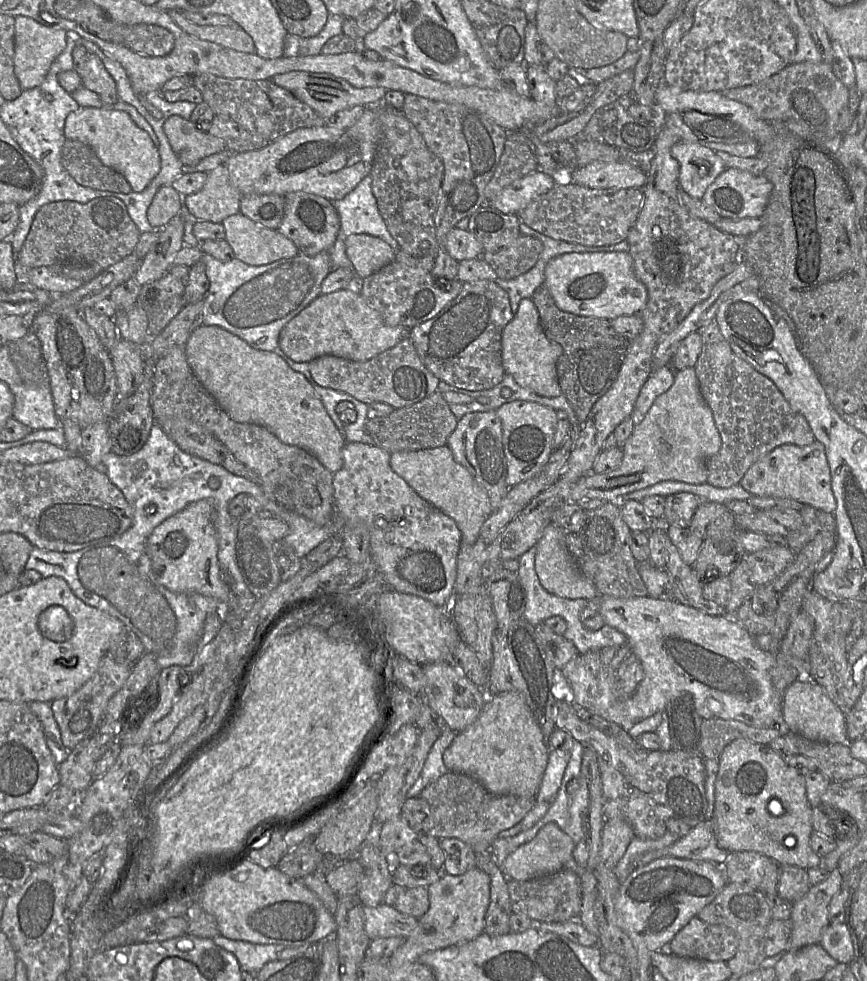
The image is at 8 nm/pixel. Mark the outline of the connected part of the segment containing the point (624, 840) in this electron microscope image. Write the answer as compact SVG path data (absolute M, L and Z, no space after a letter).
M615 818L605 821L599 854L601 862L614 869L634 837L632 827L625 820Z

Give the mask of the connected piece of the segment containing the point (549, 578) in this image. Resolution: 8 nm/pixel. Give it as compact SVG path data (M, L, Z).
M553 524L545 527L542 537L536 543L535 571L541 585L550 593L569 599L595 599L599 594L594 581L580 570L576 560L565 543L565 531Z

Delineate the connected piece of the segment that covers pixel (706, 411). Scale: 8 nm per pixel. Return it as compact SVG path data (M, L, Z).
M695 367L675 372L672 386L657 397L638 423L623 448L622 463L608 473L588 473L571 488L569 501L601 499L618 501L618 497L658 482L671 480L689 484L707 482L706 461L721 448L721 437L712 410L705 402L699 387Z

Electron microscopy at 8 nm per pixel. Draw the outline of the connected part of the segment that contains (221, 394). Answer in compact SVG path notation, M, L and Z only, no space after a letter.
M200 325L186 344L188 364L194 375L231 419L266 428L281 442L306 450L332 474L343 466L342 448L346 440L327 414L322 400L306 377L291 369L276 353L258 350L237 335L219 326Z

